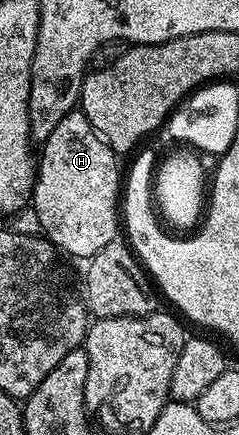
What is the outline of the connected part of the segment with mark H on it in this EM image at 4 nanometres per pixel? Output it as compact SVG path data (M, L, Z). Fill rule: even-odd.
M73 111L66 115L66 119L62 119L62 123L58 123L58 127L54 127L54 131L50 131L50 135L42 143L41 151L38 153L38 164L36 167L36 181L32 184L32 199L30 209L36 212L36 221L41 225L43 236L51 241L56 246L61 254L69 253L72 257L81 257L87 259L94 256L98 251L102 251L102 247L106 247L106 243L110 240L108 233L108 225L117 224L118 221L118 206L122 201L122 165L118 162L118 155L106 144L99 131L92 126L90 119L86 119L86 115L79 111Z

